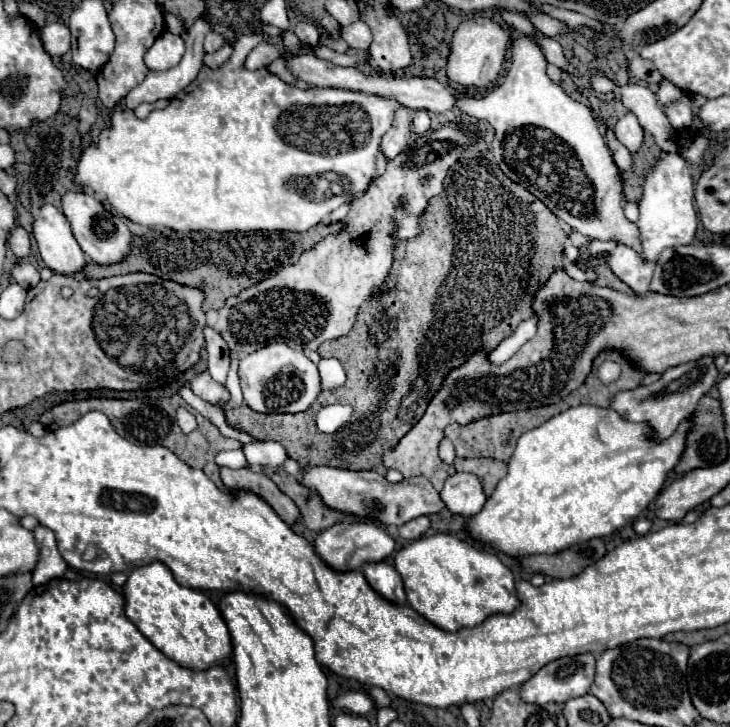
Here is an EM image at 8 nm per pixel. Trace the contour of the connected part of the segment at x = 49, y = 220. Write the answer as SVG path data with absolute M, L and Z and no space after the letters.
M45 203L33 219L33 237L41 259L55 273L73 275L87 263L63 213L49 203Z

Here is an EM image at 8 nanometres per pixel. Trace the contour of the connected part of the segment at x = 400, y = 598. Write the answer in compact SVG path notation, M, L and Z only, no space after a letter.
M383 561L367 563L363 567L363 575L369 581L369 585L375 589L375 593L385 597L393 605L405 605L407 603L405 591L403 591L403 581L401 581L401 577L393 565L383 563Z

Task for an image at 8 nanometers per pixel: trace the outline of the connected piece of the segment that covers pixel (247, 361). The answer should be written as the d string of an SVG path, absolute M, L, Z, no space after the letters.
M283 343L267 345L241 359L239 379L245 403L259 413L299 413L307 411L321 393L321 381L317 365L305 357L303 351L295 351Z

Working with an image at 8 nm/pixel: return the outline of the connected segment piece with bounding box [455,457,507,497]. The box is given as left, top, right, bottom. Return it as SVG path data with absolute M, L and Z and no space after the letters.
M481 457L481 459L455 459L455 469L477 475L487 497L493 495L493 489L497 487L497 483L507 475L507 463L497 461L497 459L485 459L485 457Z

